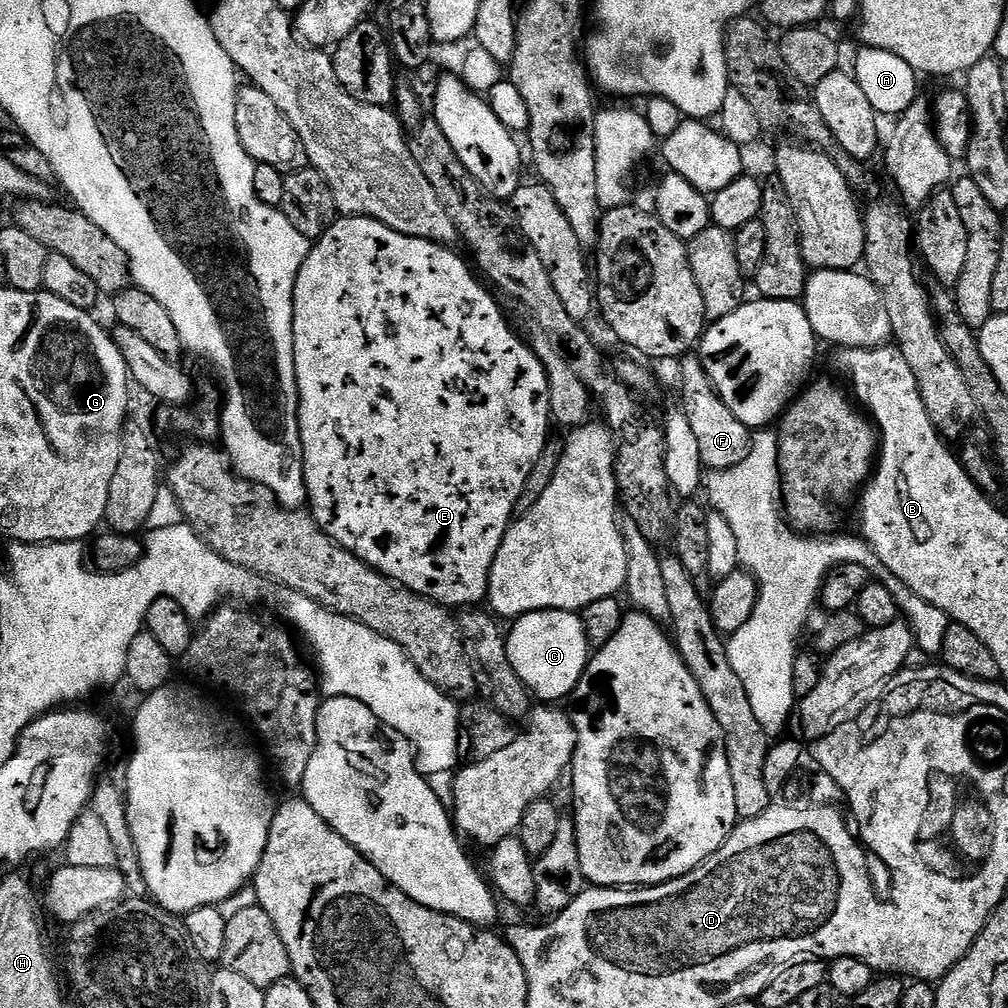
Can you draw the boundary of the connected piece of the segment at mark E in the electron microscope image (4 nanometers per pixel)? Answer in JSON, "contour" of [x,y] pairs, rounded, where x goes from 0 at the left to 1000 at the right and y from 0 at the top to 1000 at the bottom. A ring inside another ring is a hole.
{"contour":[[[341,214],[334,217],[333,221],[327,223],[316,238],[307,245],[304,260],[300,260],[300,268],[296,268],[296,276],[292,280],[290,326],[292,327],[292,351],[294,352],[294,386],[298,392],[298,438],[302,447],[302,477],[306,487],[305,503],[315,518],[315,522],[319,522],[321,529],[327,534],[331,534],[331,538],[335,538],[340,544],[347,546],[355,555],[363,558],[371,565],[375,565],[386,575],[390,575],[391,578],[397,579],[400,583],[406,583],[411,589],[422,591],[424,595],[430,595],[432,599],[438,599],[445,605],[459,605],[479,600],[483,596],[486,565],[490,554],[494,550],[494,542],[498,542],[498,534],[503,530],[504,521],[510,515],[512,499],[518,490],[518,482],[522,482],[522,473],[525,472],[526,465],[530,463],[530,458],[534,458],[541,441],[546,438],[544,421],[546,422],[548,417],[548,408],[546,407],[546,387],[538,361],[534,359],[534,355],[528,350],[523,340],[514,332],[513,326],[504,322],[504,317],[500,314],[495,300],[476,283],[477,275],[473,273],[470,266],[470,271],[468,271],[467,264],[454,251],[448,249],[452,248],[419,236],[395,232],[391,228],[387,228],[387,224],[362,214]]]}

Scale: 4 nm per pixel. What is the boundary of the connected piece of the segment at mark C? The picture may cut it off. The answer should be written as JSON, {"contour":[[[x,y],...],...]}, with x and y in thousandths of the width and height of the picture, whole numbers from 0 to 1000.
{"contour":[[[558,605],[523,607],[503,628],[506,661],[518,673],[525,688],[536,696],[560,696],[573,681],[585,654],[581,625],[574,610]]]}

